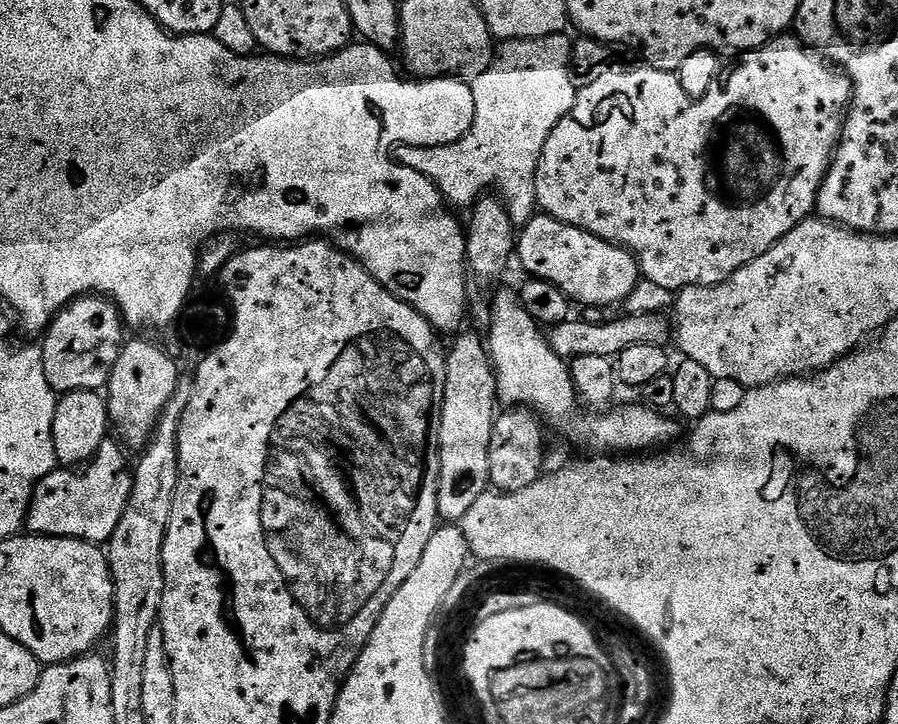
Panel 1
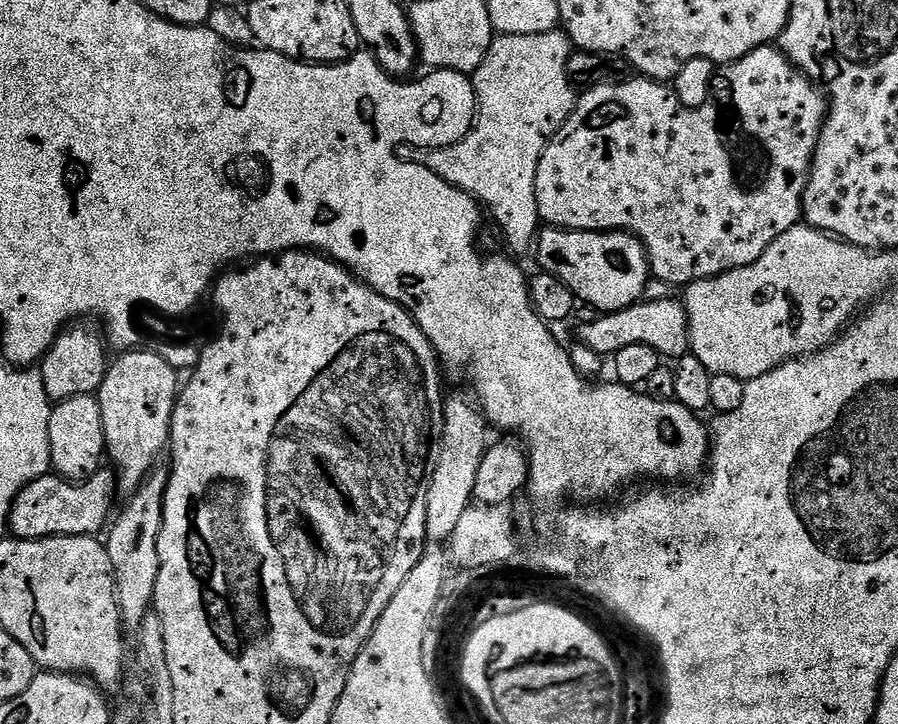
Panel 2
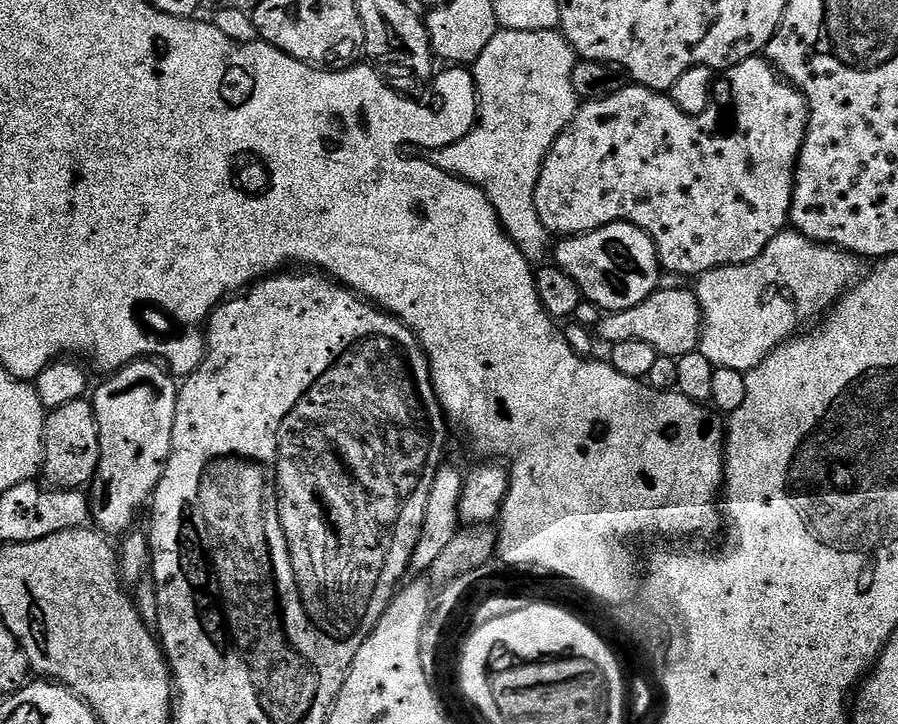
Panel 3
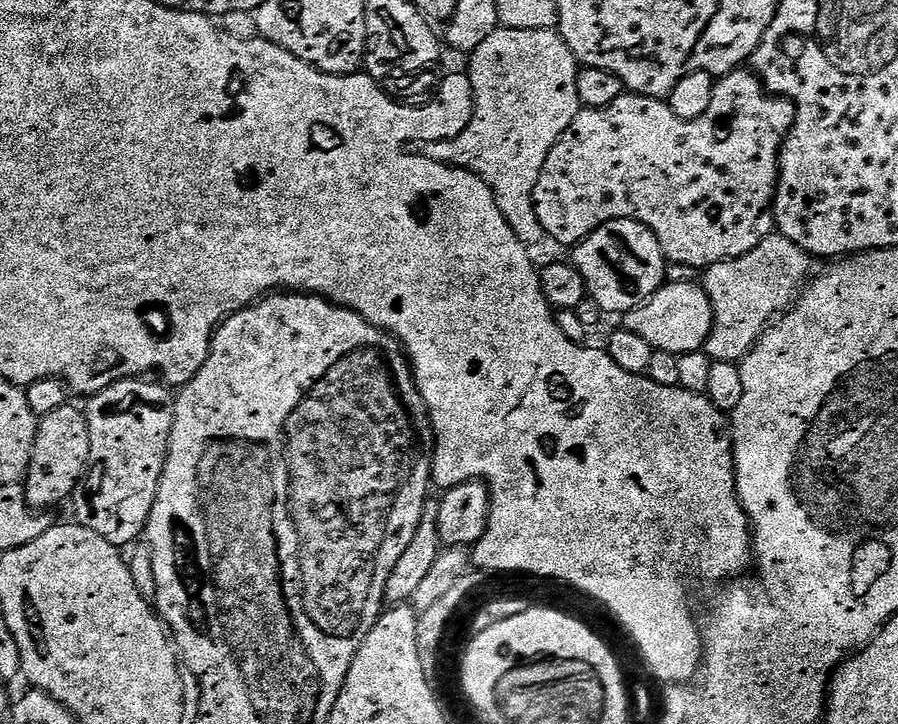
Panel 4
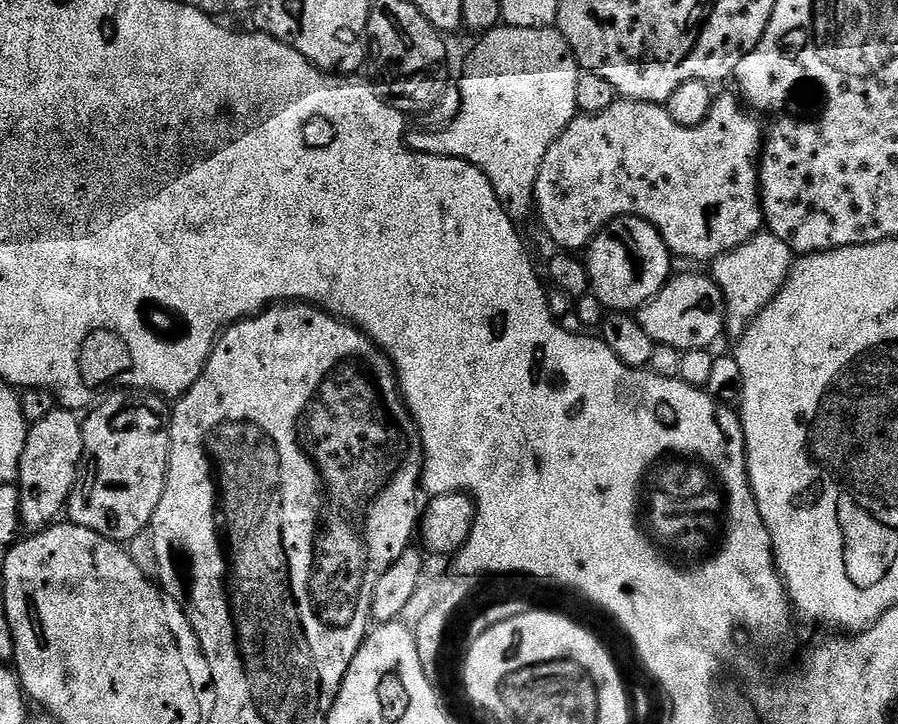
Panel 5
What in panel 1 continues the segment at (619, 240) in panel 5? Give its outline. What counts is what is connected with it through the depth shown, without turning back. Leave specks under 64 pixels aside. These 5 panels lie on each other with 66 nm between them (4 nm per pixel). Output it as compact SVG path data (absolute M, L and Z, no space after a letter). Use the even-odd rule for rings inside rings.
M543 214L533 216L530 223L519 229L514 252L529 277L558 286L580 306L616 304L626 299L642 280L640 265L627 248L599 240L586 230L566 226Z

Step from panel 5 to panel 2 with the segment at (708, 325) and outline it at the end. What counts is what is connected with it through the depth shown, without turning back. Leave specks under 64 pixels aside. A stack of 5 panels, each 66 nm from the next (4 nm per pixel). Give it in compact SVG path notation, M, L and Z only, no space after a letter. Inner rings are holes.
M679 299L676 300L648 300L638 304L631 304L629 308L623 308L617 312L603 313L594 322L586 322L579 325L578 336L579 343L590 346L590 350L594 350L605 358L611 357L618 350L622 350L625 346L638 346L645 344L654 349L661 358L679 358L681 356L689 355L690 349L688 347L688 315L684 309L683 303Z

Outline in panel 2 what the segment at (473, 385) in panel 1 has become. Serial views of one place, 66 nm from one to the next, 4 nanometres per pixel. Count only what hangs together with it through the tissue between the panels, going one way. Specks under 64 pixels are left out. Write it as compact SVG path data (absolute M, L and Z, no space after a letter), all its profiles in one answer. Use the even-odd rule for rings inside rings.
M449 395L444 401L444 433L440 443L440 457L438 466L434 466L434 478L430 478L430 494L426 494L426 534L428 540L436 543L433 544L436 546L440 546L443 540L444 543L451 541L462 514L466 514L466 510L472 507L476 495L474 482L478 482L478 466L482 466L482 458L490 444L490 428L484 414L471 399L469 400L464 396Z

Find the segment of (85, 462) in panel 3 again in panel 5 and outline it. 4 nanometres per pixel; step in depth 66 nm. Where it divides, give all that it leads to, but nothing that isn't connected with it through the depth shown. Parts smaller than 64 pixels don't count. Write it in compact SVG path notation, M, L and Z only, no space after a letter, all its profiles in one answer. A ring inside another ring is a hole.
M57 407L29 427L18 477L20 522L29 533L42 532L61 519L77 487L83 460L84 426L75 411Z

